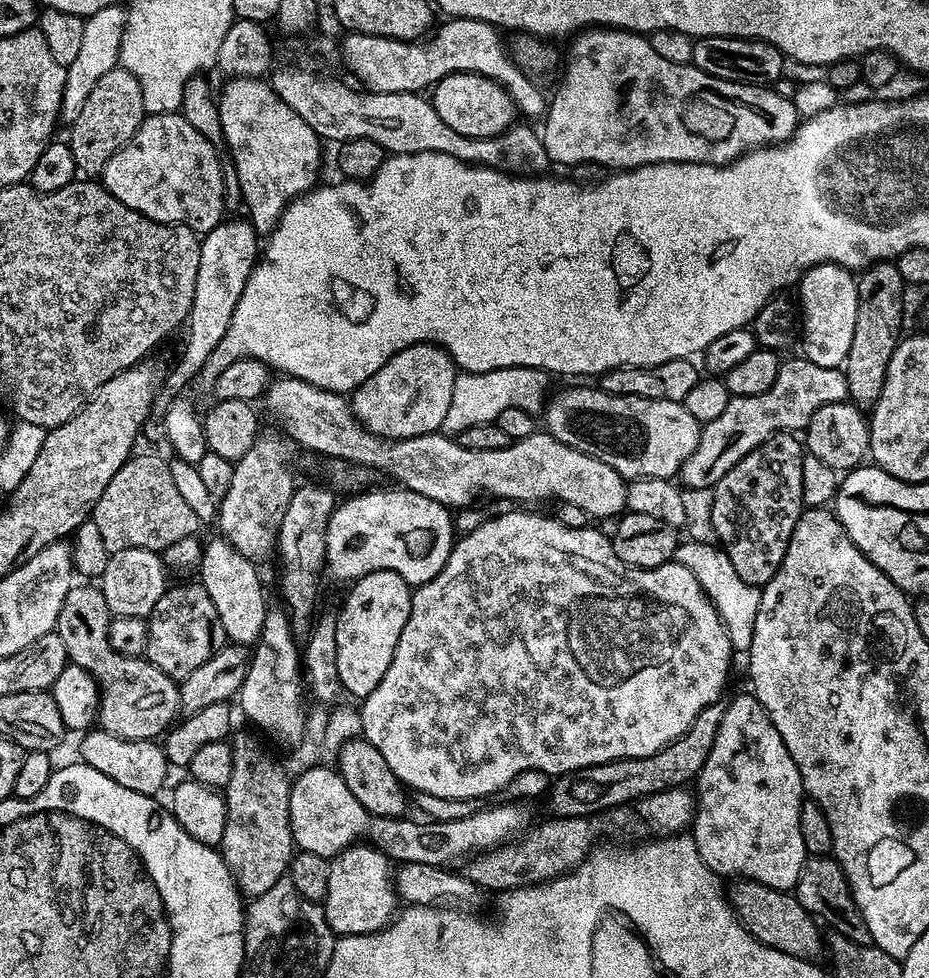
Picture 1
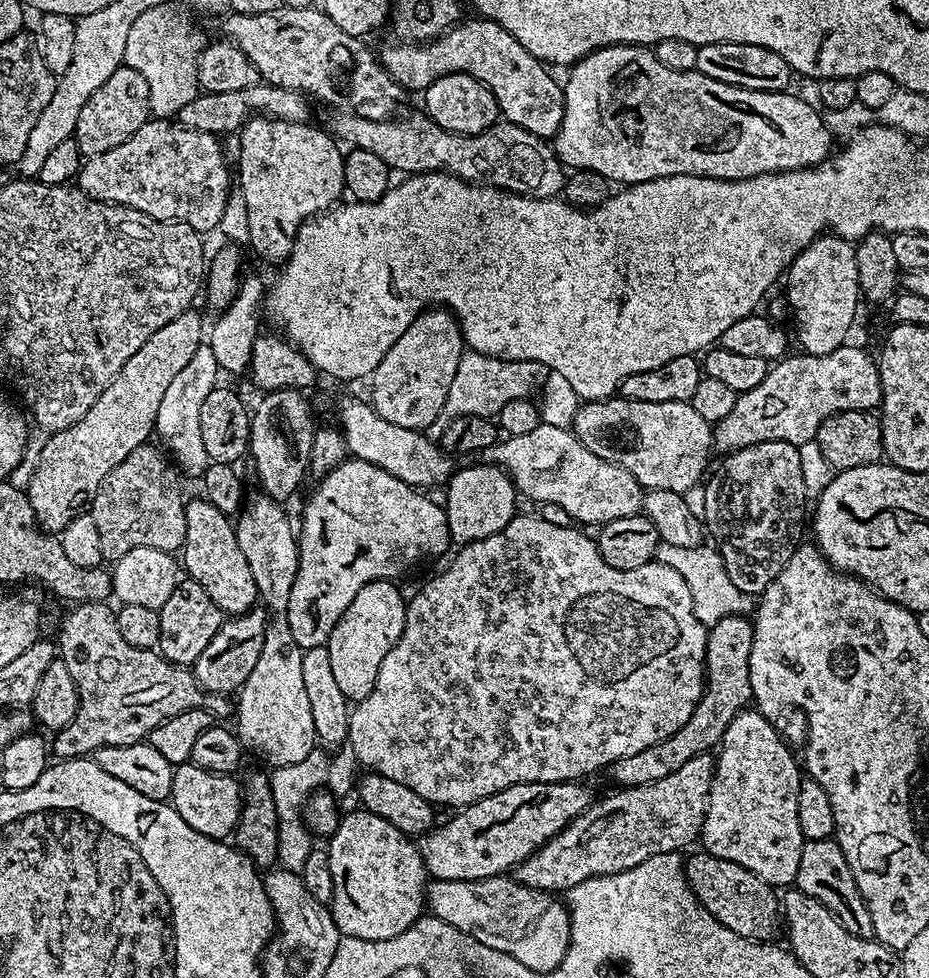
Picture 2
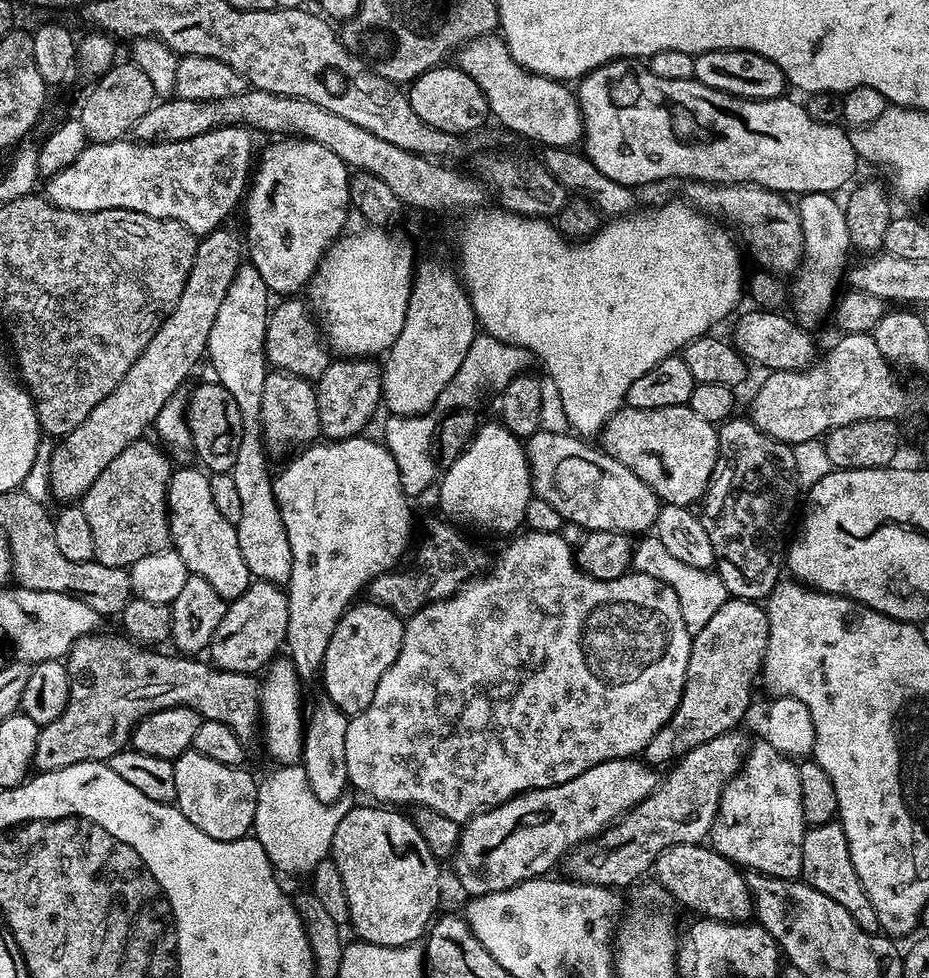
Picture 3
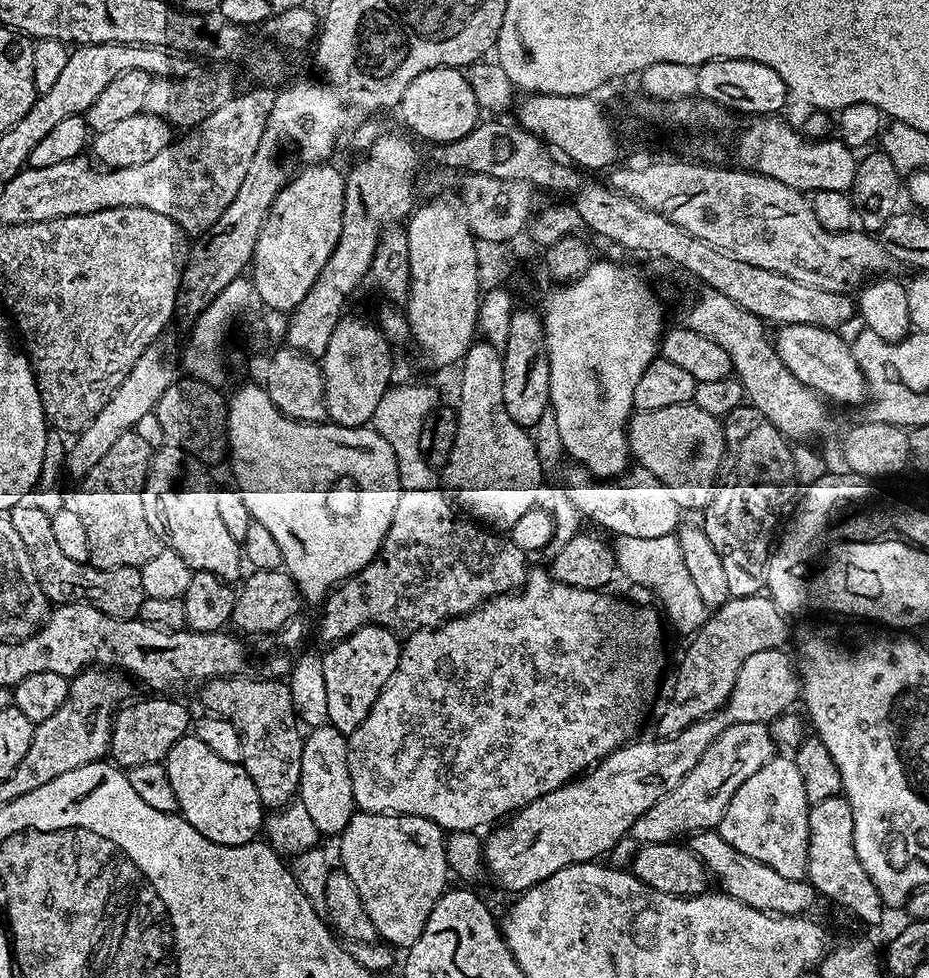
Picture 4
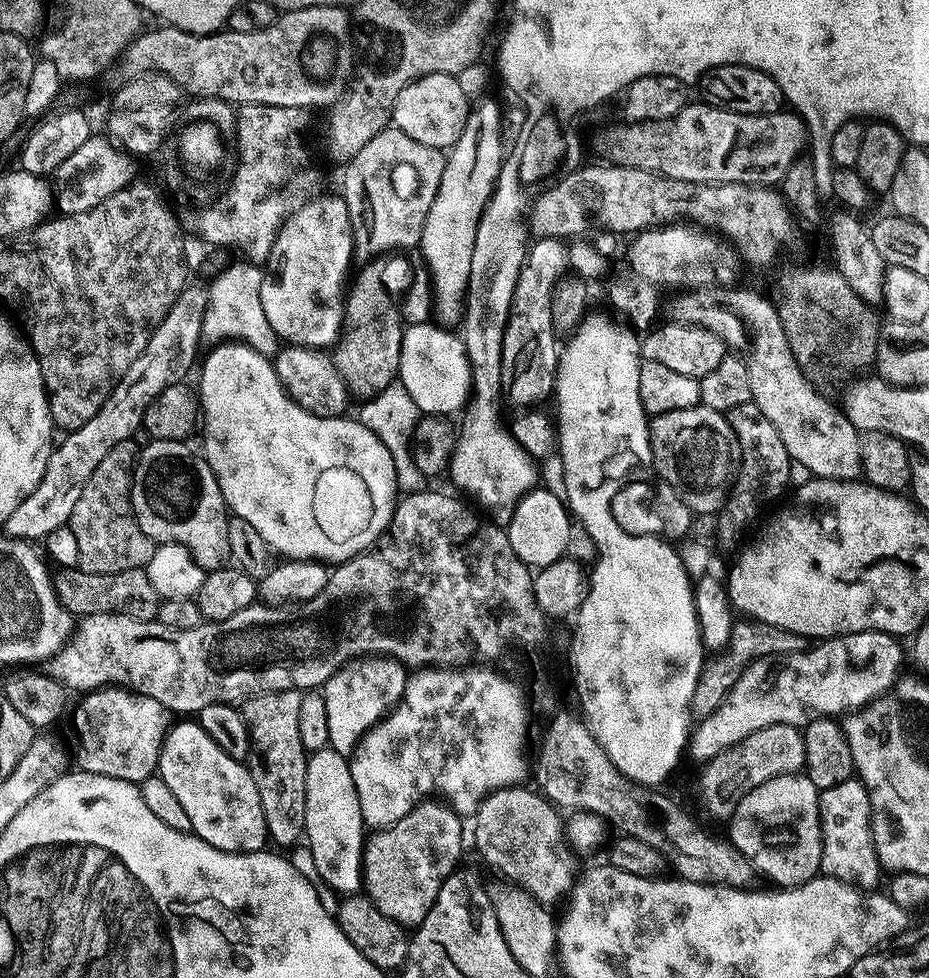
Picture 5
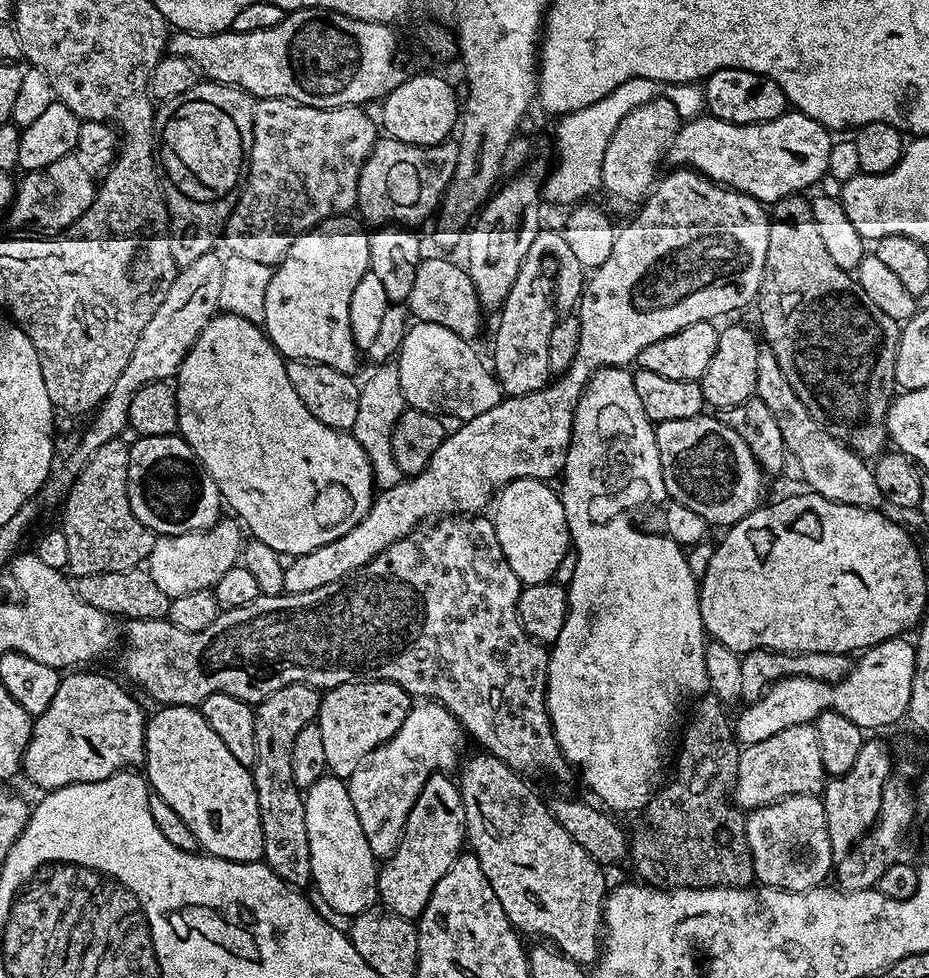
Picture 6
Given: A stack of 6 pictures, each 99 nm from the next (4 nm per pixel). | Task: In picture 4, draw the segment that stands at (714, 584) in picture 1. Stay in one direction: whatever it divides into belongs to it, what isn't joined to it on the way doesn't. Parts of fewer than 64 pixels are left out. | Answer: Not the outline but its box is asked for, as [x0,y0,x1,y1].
[612,535,710,638]

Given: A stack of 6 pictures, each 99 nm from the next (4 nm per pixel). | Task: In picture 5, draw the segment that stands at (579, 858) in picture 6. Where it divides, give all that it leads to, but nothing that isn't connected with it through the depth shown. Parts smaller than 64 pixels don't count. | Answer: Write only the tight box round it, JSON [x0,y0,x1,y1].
[474,786,574,905]

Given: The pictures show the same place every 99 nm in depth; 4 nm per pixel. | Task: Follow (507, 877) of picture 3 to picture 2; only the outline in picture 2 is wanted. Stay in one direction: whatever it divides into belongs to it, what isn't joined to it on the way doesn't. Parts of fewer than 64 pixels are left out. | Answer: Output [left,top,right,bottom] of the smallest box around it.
[419,782,594,880]

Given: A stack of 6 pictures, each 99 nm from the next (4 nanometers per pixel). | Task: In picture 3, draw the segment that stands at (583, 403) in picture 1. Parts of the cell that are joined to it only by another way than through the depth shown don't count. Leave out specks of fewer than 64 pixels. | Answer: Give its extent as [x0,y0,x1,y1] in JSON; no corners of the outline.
[598,406,720,505]

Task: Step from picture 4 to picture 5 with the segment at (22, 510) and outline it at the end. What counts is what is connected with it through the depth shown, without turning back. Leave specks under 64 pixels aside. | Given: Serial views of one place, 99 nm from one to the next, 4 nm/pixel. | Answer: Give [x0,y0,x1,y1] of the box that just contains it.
[55,567,162,617]

